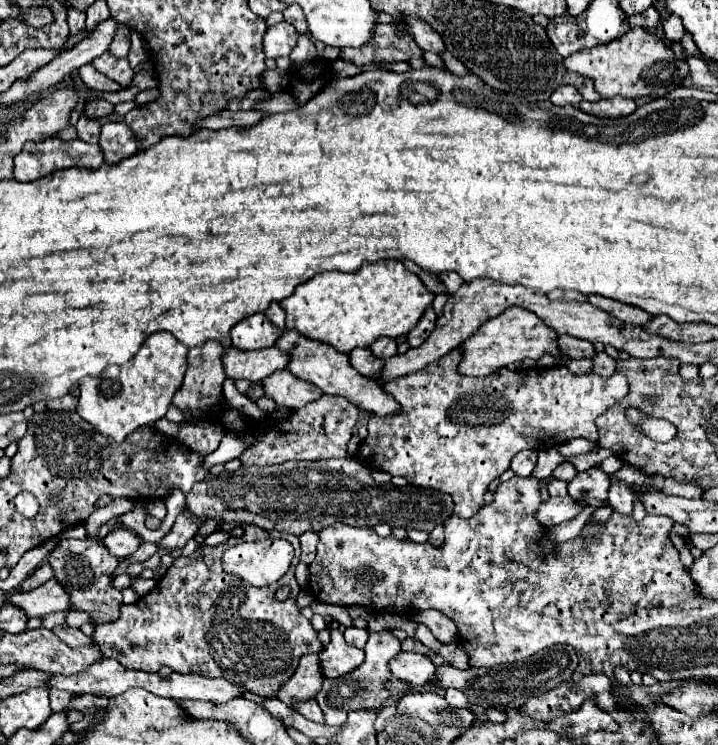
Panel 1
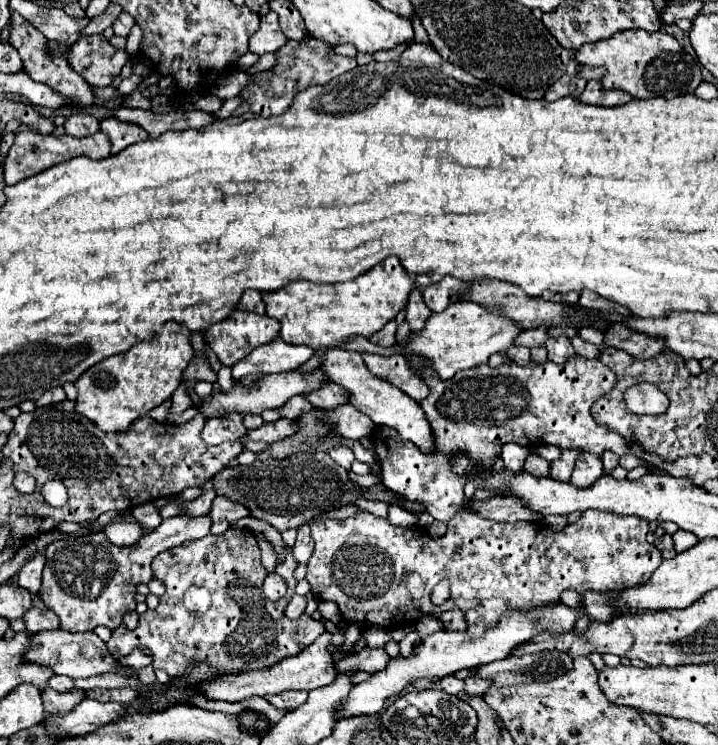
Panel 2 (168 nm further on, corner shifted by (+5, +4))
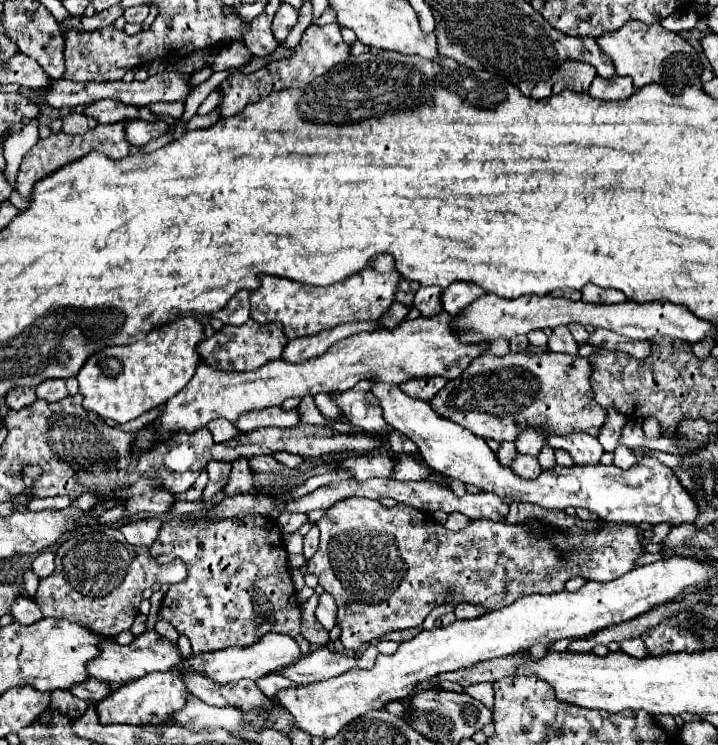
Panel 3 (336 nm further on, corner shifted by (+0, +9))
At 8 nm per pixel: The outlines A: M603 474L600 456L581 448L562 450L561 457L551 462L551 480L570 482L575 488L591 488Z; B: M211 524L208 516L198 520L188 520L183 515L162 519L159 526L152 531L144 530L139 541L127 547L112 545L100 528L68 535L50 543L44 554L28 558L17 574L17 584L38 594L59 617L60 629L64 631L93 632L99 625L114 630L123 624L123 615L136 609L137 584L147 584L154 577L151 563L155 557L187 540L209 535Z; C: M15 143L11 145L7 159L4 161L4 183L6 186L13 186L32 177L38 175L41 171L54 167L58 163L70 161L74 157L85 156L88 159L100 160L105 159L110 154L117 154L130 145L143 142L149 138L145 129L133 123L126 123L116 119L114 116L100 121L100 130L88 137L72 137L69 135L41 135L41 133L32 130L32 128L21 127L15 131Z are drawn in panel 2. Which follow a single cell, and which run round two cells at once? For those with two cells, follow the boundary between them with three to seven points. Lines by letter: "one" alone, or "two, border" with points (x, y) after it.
A: two, border (586, 452), (580, 455), (574, 463), (569, 478), (570, 481)
B: two, border (44, 554), (45, 562), (41, 572), (41, 586), (38, 593)
C: two, border (99, 130), (110, 142), (111, 153)

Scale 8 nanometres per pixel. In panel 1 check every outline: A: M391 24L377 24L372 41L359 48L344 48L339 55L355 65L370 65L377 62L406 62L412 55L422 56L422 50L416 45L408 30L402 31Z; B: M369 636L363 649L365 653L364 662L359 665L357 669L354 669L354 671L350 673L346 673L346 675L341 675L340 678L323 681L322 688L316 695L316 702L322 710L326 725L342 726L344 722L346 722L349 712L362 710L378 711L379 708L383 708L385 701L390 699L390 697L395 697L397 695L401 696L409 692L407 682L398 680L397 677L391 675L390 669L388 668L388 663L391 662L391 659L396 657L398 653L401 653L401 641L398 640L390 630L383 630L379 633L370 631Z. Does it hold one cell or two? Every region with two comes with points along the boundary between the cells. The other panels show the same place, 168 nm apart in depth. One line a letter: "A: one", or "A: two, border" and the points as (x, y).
A: one
B: one

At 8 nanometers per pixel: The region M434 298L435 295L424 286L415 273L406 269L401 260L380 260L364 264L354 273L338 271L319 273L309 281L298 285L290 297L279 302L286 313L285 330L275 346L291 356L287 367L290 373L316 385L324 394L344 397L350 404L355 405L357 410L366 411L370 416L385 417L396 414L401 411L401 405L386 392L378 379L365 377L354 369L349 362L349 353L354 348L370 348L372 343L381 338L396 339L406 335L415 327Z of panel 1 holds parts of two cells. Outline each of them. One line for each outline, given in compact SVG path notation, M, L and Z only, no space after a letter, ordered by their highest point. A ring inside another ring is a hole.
M380 260L364 264L354 273L338 271L319 273L309 281L298 285L294 293L279 302L279 305L286 313L286 331L297 331L304 337L332 345L337 352L349 354L354 348L370 348L372 343L381 338L396 339L406 335L415 327L434 298L435 295L424 286L415 273L406 269L401 260Z
M283 330L275 346L283 349L283 352L288 352L291 356L287 367L290 373L316 385L324 394L344 397L350 404L355 405L357 410L366 411L366 413L370 413L370 416L385 417L401 411L401 405L386 392L378 379L365 377L359 373L350 364L349 354L337 352L336 349L332 348L332 345L304 337L297 331Z

